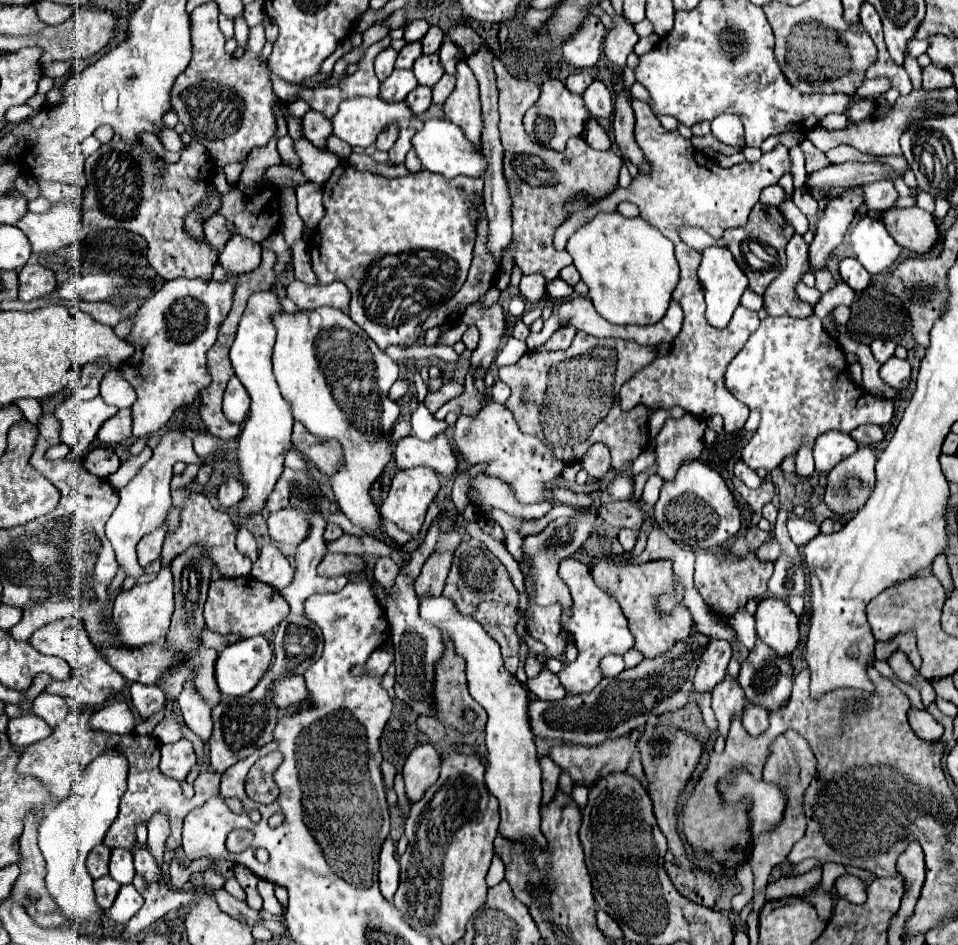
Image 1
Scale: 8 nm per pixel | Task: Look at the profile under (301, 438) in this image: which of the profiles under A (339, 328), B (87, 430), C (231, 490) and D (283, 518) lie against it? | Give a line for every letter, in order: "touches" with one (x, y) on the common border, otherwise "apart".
A: touches (325, 438)
B: apart
C: apart
D: apart

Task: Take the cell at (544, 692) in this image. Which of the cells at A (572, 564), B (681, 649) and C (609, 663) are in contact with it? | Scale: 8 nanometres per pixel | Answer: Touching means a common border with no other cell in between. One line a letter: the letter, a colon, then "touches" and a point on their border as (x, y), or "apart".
A: touches (561, 684)
B: touches (549, 700)
C: apart

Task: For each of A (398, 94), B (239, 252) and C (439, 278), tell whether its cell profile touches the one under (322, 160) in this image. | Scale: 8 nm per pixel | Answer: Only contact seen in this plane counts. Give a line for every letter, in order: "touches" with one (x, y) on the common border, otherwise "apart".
A: apart
B: apart
C: touches (331, 173)

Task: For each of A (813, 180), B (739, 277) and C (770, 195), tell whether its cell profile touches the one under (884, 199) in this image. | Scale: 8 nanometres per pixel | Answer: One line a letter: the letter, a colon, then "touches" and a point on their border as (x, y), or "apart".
A: touches (879, 180)
B: apart
C: apart

